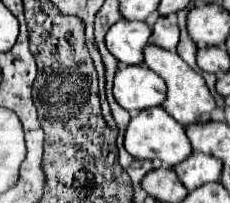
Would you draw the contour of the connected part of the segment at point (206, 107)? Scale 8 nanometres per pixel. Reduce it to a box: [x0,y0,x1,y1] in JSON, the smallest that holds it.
[144,45,214,125]

